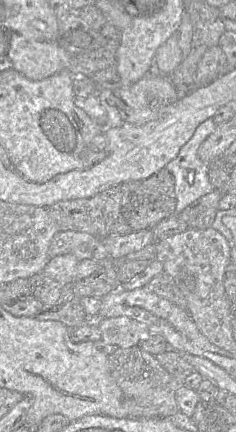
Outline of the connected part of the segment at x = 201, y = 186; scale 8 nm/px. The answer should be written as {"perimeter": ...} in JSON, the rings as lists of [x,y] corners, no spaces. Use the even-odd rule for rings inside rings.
{"perimeter":[[[212,118],[202,122],[191,139],[180,149],[176,158],[166,165],[175,179],[176,211],[179,214],[189,205],[214,191],[209,181],[209,164],[198,157],[200,145],[211,135],[217,125]]]}

